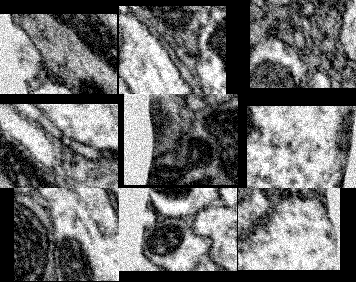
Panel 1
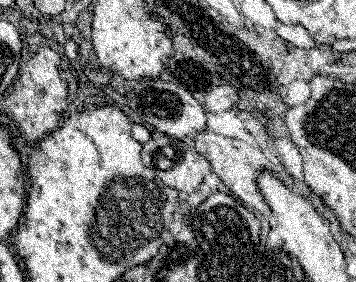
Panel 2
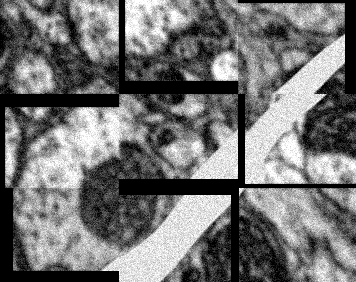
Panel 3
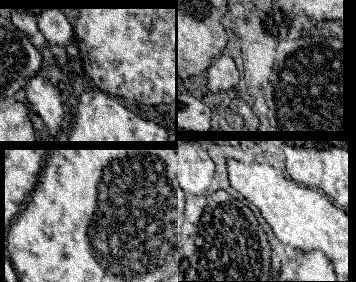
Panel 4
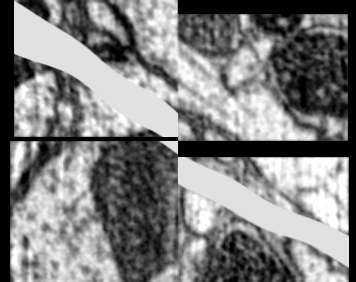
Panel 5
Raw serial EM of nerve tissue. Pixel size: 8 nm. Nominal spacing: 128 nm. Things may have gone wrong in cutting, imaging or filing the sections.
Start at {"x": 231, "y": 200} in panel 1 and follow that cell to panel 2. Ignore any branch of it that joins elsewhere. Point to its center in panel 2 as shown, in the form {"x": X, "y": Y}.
{"x": 221, "y": 99}

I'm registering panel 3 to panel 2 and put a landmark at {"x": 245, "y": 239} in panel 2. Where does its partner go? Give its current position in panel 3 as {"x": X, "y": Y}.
{"x": 260, "y": 255}

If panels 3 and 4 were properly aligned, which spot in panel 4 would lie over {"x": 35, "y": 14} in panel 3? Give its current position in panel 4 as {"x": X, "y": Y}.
{"x": 44, "y": 40}

